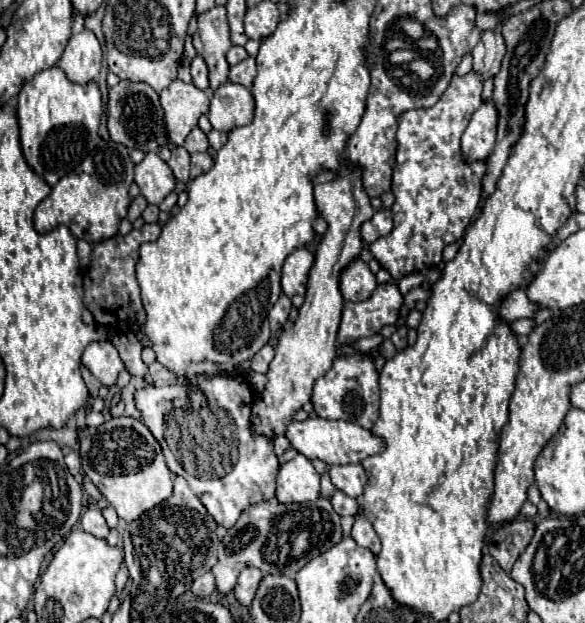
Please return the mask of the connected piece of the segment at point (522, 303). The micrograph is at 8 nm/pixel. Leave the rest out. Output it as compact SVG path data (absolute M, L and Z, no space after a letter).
M517 289L513 291L511 295L507 295L501 303L501 309L499 309L499 315L505 319L505 321L517 321L517 319L523 319L523 317L533 317L541 307L533 301L527 299L525 291L523 289Z

